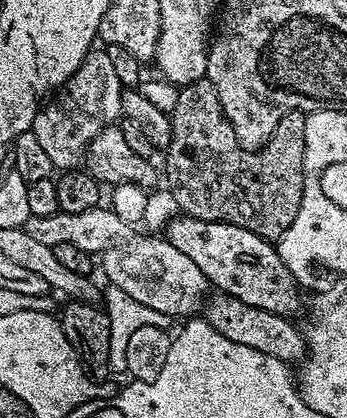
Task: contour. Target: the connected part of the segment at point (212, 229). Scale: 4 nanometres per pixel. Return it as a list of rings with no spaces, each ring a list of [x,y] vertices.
[[[185,213],[178,217],[167,226],[167,241],[177,248],[177,252],[185,252],[185,256],[205,272],[208,283],[218,293],[233,296],[241,300],[241,304],[253,304],[253,308],[265,308],[265,312],[279,314],[282,318],[295,316],[299,310],[301,287],[268,239],[245,228],[237,228],[237,224],[197,220]]]

